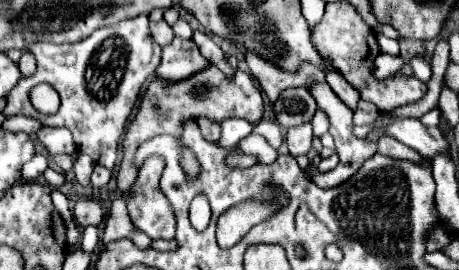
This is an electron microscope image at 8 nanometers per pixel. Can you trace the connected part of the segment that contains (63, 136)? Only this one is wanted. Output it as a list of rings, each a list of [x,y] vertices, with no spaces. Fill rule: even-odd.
[[[42,126],[38,130],[38,142],[48,150],[50,158],[54,158],[56,154],[74,154],[76,146],[72,140],[72,134],[66,128],[50,128],[50,126]]]

